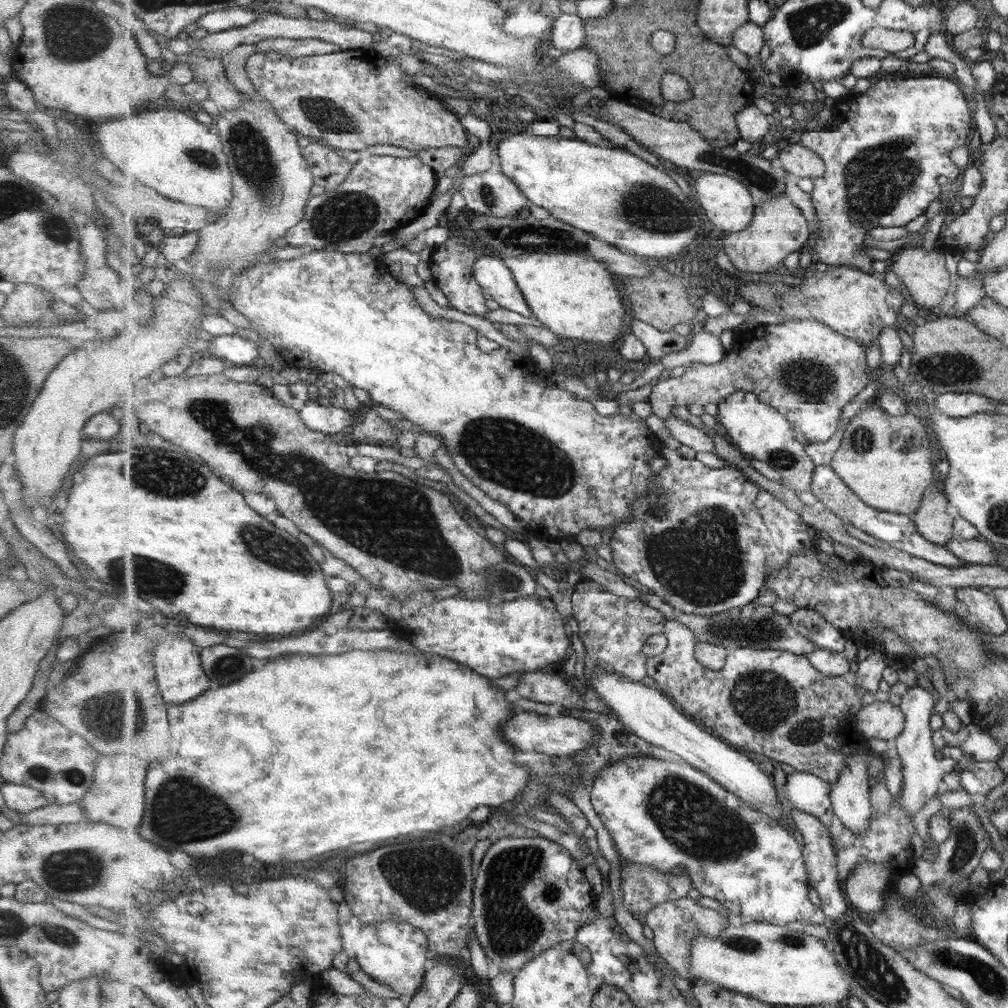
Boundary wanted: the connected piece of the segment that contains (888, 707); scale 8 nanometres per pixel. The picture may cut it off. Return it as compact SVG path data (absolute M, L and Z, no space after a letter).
M875 701L858 712L857 726L868 738L879 738L889 743L900 736L905 728L905 713L889 701Z

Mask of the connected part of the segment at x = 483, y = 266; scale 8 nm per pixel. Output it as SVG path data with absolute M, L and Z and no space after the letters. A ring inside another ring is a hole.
M481 255L474 263L473 276L487 297L497 301L501 307L533 318L532 308L503 258Z

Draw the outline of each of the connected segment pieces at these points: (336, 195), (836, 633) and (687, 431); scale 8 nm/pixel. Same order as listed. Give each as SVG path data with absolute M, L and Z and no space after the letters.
M363 154L353 165L345 182L310 199L303 220L286 234L290 246L363 254L375 246L377 234L400 230L431 204L439 176L419 157Z
M798 609L791 614L793 626L799 634L805 635L816 643L819 649L843 653L849 635L825 620L817 611Z
M670 416L663 420L670 434L683 445L692 447L695 452L716 452L715 439L709 433L679 417Z

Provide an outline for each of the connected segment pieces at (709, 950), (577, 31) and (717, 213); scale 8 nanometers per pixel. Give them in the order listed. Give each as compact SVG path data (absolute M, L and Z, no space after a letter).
M732 918L732 922L729 926L724 928L724 931L719 936L708 936L708 934L698 934L696 938L690 940L692 946L691 959L689 959L689 970L691 970L692 978L690 982L708 982L717 983L730 991L742 992L748 994L757 1000L768 1002L774 1005L789 1005L789 1006L811 1006L819 1004L841 1004L843 1000L847 1000L851 996L851 986L847 981L847 975L842 970L842 967L837 963L836 956L832 954L831 947L825 945L825 943L816 936L810 935L808 932L799 930L794 926L777 926L776 924L769 924L765 922L744 922L742 920L735 920Z
M560 13L552 25L552 46L563 52L581 49L586 36L584 19L578 13Z
M707 172L695 179L695 196L714 229L723 233L734 233L747 230L752 225L756 214L756 199L752 191L740 179L729 175Z

